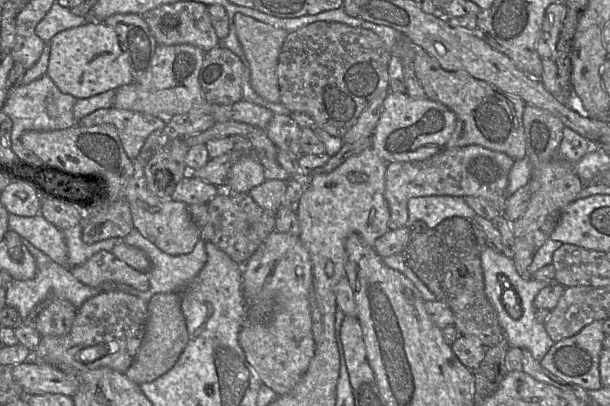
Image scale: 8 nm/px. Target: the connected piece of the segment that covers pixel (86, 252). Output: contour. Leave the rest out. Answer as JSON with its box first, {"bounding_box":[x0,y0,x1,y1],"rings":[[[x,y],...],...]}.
{"bounding_box":[62,223,123,267],"rings":[[[79,223],[62,231],[67,246],[68,267],[83,264],[99,251],[111,252],[119,241],[123,241],[122,238],[109,238],[93,244],[86,244],[82,240],[82,230],[83,226]]]}

